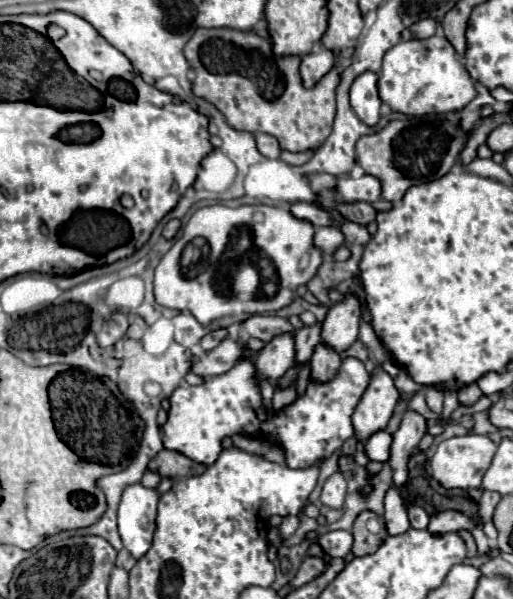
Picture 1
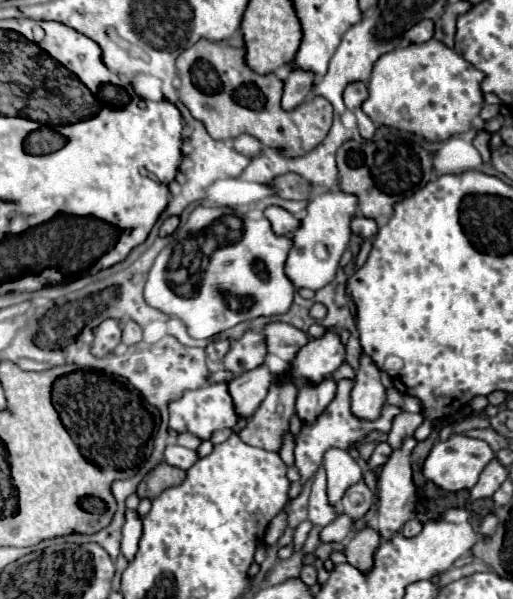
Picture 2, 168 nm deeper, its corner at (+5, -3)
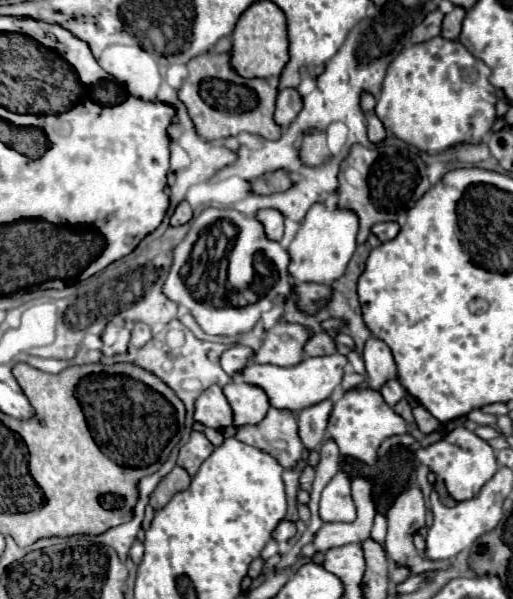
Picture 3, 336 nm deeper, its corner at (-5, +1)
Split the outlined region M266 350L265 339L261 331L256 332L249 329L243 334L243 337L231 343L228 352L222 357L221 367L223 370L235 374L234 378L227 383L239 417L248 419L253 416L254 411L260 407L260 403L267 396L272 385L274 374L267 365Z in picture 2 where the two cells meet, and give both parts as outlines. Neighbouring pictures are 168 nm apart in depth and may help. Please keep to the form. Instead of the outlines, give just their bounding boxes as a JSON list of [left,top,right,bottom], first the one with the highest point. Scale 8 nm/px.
[[221,329,267,375],[227,362,273,419]]

